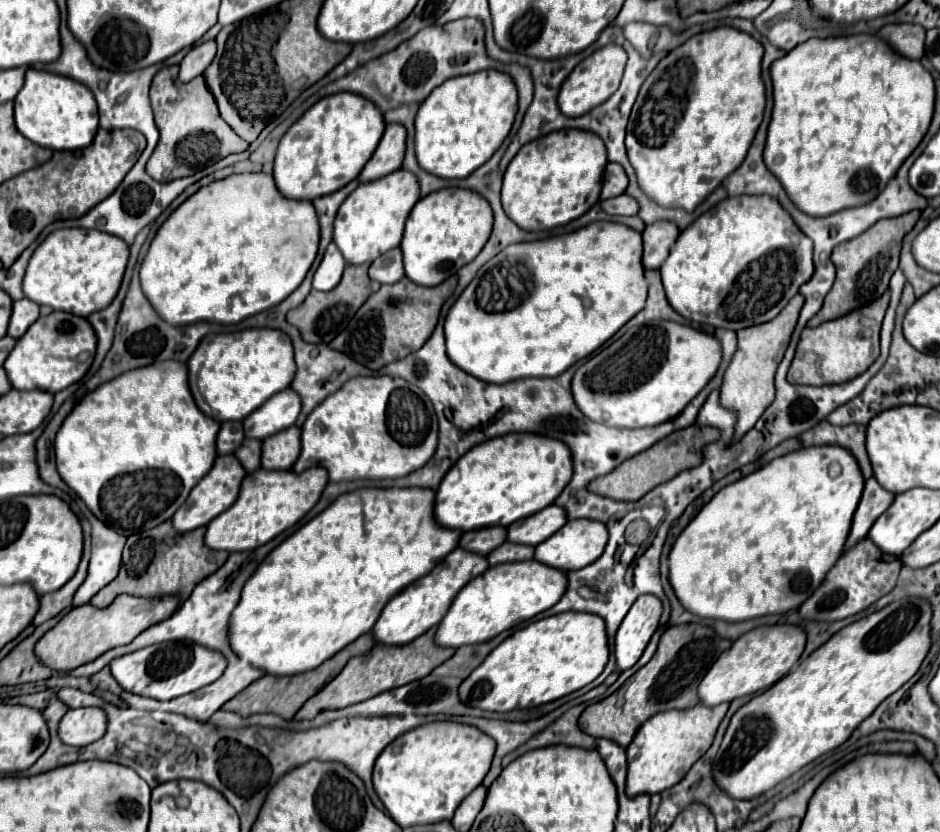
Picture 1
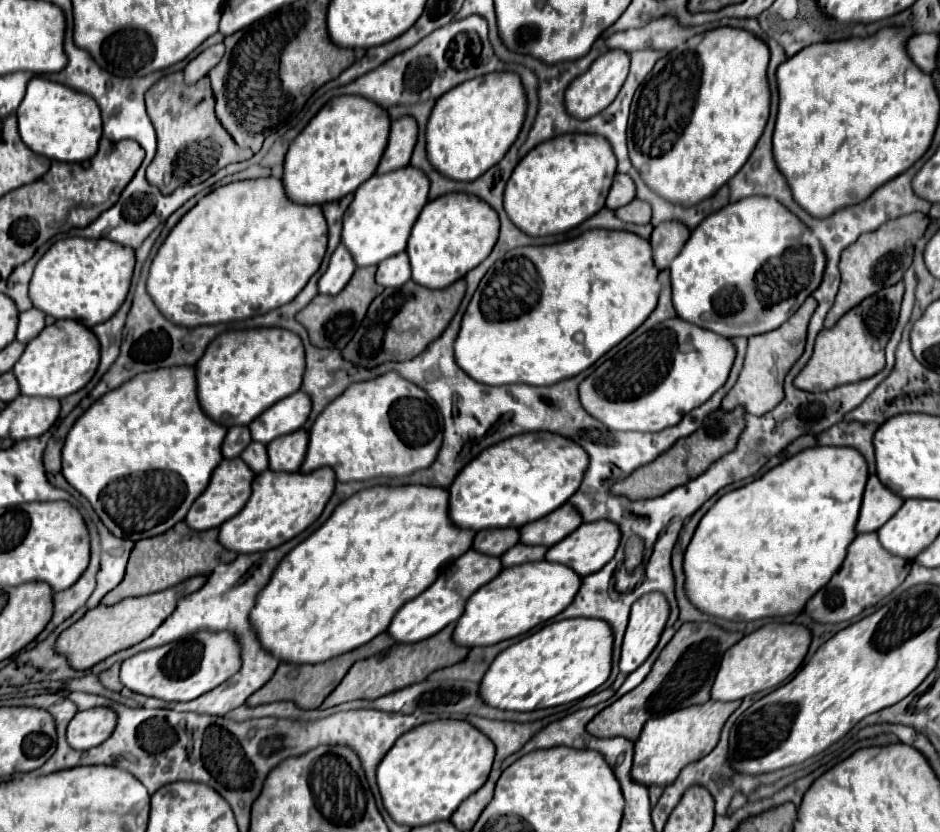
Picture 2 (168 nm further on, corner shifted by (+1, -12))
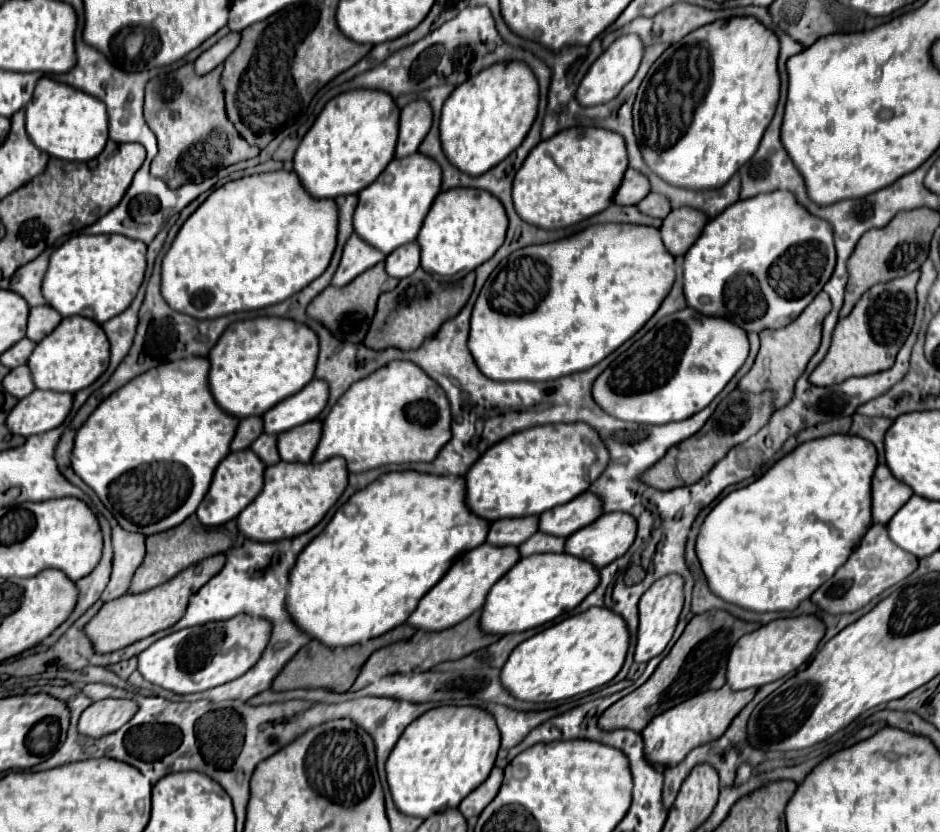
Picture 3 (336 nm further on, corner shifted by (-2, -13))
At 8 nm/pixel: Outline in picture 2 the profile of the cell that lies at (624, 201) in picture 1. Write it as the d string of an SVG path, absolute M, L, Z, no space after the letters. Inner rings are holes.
M635 199L635 201L619 207L619 209L615 211L615 215L617 215L621 221L625 221L625 223L645 225L645 223L649 223L649 219L651 219L651 207L649 207L645 201Z

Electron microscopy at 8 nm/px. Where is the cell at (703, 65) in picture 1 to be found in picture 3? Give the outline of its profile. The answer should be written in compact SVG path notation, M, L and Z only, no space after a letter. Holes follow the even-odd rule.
M752 16L716 20L666 48L642 80L634 102L634 132L646 164L674 186L702 190L726 184L754 156L774 116L780 98L778 50L778 36Z

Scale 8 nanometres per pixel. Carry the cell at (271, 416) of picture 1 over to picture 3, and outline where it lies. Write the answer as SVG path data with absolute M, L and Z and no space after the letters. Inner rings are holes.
M314 378L302 392L278 402L270 412L264 416L264 432L280 434L302 422L314 420L328 402L328 382Z

